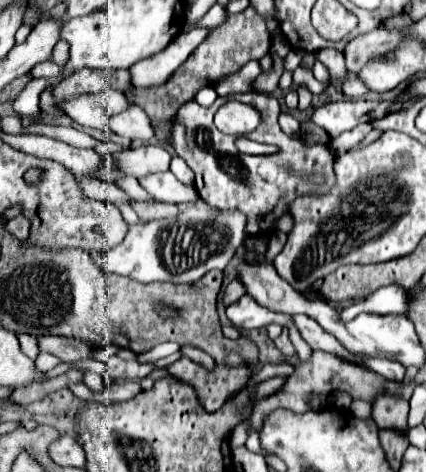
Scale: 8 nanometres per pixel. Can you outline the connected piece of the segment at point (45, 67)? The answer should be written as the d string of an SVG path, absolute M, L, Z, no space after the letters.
M43 61L35 65L29 75L31 77L55 77L55 75L61 75L61 66L55 65L53 61Z

